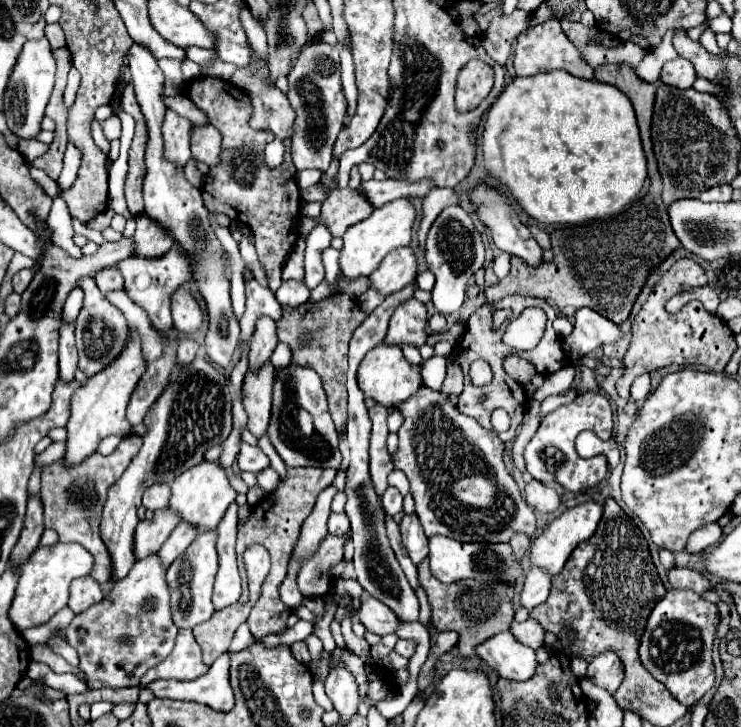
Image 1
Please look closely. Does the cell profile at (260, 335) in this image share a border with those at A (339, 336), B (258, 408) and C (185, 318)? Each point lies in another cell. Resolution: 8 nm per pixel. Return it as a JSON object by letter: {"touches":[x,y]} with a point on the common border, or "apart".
{"A":{"touches":[276,331]},"B":{"touches":[260,366]},"C":"apart"}

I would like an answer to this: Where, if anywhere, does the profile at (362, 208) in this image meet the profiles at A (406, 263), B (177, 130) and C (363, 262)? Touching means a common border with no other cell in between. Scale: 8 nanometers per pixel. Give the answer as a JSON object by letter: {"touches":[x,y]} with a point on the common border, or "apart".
{"A":"apart","B":"apart","C":{"touches":[357,222]}}

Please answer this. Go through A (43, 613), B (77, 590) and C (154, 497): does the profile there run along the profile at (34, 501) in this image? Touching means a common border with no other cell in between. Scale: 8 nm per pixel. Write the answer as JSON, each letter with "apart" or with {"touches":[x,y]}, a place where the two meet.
{"A":{"touches":[28,556]},"B":"apart","C":"apart"}

